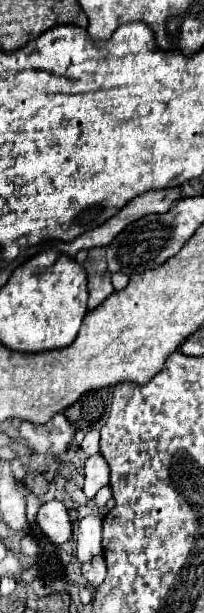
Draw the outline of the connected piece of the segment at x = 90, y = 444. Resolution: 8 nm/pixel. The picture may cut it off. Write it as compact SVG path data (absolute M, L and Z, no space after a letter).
M90 430L88 434L86 434L86 438L84 438L84 442L82 442L82 452L84 454L88 454L88 456L92 456L92 454L96 454L98 452L98 438L100 438L100 434L96 432L96 430Z

